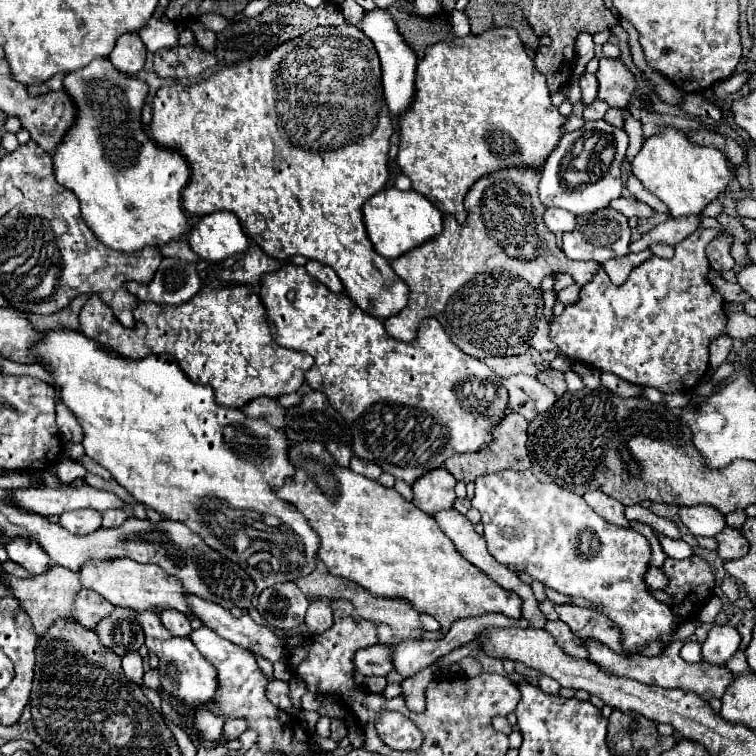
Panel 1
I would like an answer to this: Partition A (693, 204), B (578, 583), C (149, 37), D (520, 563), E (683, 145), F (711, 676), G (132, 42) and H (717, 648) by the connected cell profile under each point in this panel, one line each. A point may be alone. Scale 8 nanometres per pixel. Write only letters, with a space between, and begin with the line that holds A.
A E
B D
C
F
G
H

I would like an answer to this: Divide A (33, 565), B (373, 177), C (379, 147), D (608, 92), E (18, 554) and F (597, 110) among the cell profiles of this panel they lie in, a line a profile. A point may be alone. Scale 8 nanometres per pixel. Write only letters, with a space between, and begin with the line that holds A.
A E
B C
D
F

